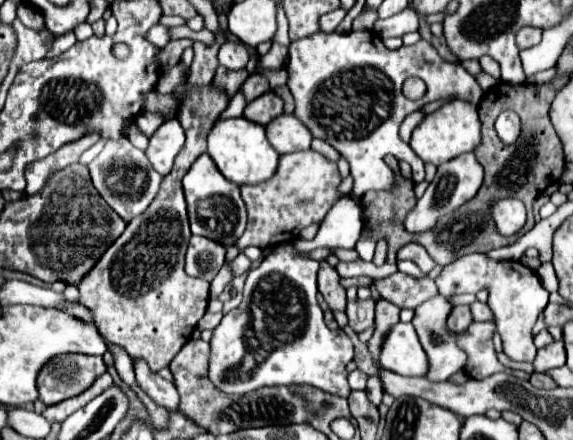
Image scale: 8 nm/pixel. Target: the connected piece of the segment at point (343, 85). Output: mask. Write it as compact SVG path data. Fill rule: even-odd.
M350 30L346 34L316 32L292 42L288 74L296 118L308 126L314 138L326 140L346 158L354 180L352 194L356 196L368 190L388 192L392 188L394 172L384 162L386 154L406 160L412 166L412 180L416 184L424 180L424 162L398 136L398 128L410 112L444 98L480 104L484 96L476 78L460 64L442 60L430 42L420 38L412 46L390 50L374 30ZM410 76L418 76L426 82L426 94L420 100L408 100L402 94L402 84Z

